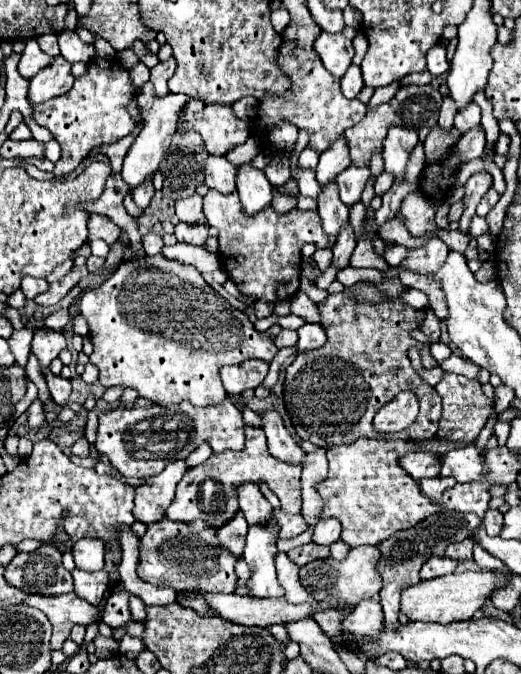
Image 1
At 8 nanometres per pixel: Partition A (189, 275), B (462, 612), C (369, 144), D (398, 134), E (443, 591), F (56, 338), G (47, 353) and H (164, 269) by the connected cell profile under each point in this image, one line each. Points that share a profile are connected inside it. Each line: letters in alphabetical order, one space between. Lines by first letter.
A H
B E
C
D
F G

